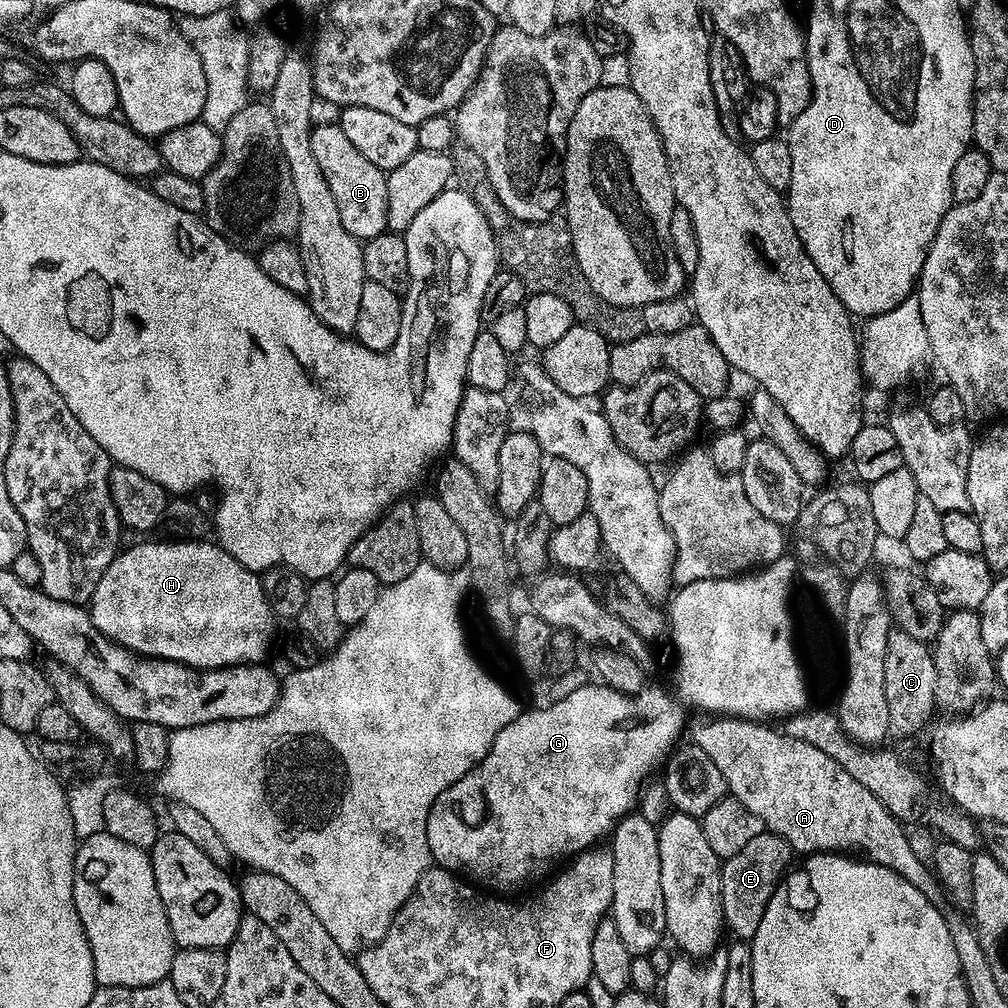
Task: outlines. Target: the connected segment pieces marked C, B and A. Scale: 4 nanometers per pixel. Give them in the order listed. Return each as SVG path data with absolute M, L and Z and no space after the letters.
M899 630L888 633L886 658L882 666L882 686L886 690L886 707L890 710L889 733L912 736L931 718L936 706L936 671L932 653L925 641Z
M339 123L315 125L310 138L310 150L314 150L318 166L322 166L326 182L330 182L330 194L334 194L334 202L338 202L342 226L346 226L346 230L350 230L354 239L361 242L382 234L388 227L386 222L388 177L385 172L374 166L374 162L370 162L346 138L346 134L342 134Z
M740 717L700 718L692 728L691 741L709 755L714 766L722 773L728 786L729 795L742 802L752 814L760 818L767 831L775 833L793 848L799 855L815 855L818 852L846 852L859 846L866 852L867 859L887 869L894 870L912 886L926 895L928 900L939 901L942 889L939 881L931 872L929 865L916 856L908 842L903 823L890 814L882 802L870 793L870 790L857 782L846 772L840 763L828 754L806 742L790 738L783 732L768 728L769 725L759 721L744 720Z

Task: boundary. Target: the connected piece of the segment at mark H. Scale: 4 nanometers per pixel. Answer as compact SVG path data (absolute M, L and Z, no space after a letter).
M163 539L156 540L153 544L141 542L125 547L114 558L114 562L110 562L110 566L106 566L106 574L102 574L102 578L98 578L98 586L94 586L94 594L90 601L94 626L98 626L98 630L102 630L102 634L106 634L106 638L112 643L121 644L122 647L135 652L137 656L146 656L153 660L173 660L178 664L189 664L191 668L227 668L233 664L259 664L267 661L269 659L268 651L272 648L272 639L276 636L278 620L268 604L261 577L257 573L251 572L246 566L242 566L242 562L235 560L226 549L221 548L219 543L213 542L211 539Z

